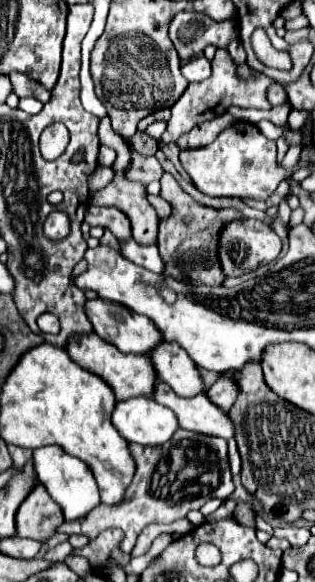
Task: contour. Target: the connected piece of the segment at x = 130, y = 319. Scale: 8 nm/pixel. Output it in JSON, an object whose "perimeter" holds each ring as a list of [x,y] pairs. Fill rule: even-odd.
{"perimeter":[[[107,299],[87,301],[87,317],[89,317],[95,333],[101,339],[105,339],[107,343],[115,345],[123,353],[149,353],[151,349],[159,347],[161,343],[167,343],[163,333],[153,325],[151,319],[147,319],[139,313],[131,313],[131,309],[127,309],[119,303],[111,303]]]}

